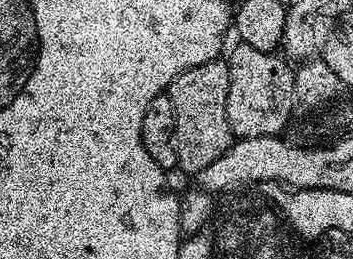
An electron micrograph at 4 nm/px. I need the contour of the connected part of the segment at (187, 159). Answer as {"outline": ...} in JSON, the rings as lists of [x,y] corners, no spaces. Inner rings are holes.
{"outline":[[[226,61],[197,64],[197,68],[181,72],[181,76],[172,80],[169,93],[175,117],[178,169],[197,176],[202,170],[209,168],[213,160],[221,160],[233,141],[229,128],[229,112],[225,108],[225,104],[229,104],[229,68]]]}

